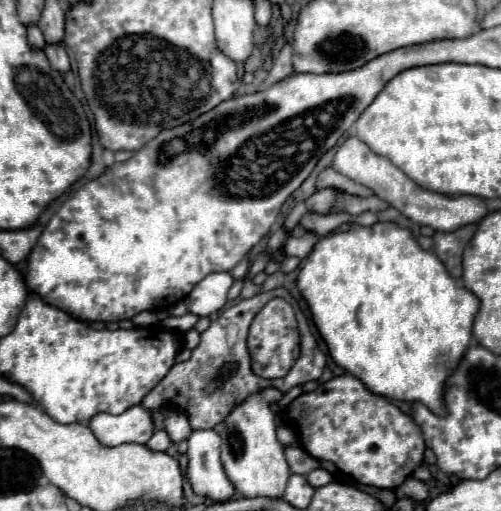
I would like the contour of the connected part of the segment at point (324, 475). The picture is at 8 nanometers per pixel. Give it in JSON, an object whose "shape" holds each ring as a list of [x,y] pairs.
{"shape":[[[316,468],[316,470],[312,470],[306,478],[308,478],[310,486],[314,486],[314,488],[320,488],[320,486],[326,486],[326,484],[334,482],[334,476],[332,476],[328,470],[324,470],[324,468]]]}

